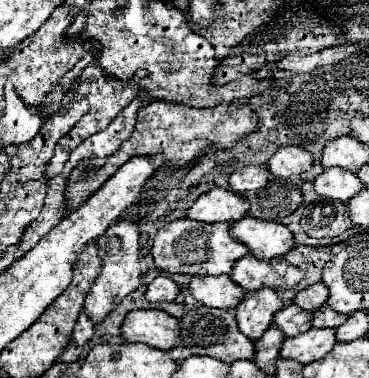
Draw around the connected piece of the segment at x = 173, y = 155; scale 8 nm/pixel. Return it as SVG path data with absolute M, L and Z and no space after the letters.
M153 101L147 107L143 107L137 115L137 125L131 133L129 139L121 145L117 155L109 157L105 167L97 171L97 175L89 175L89 179L81 179L81 171L73 175L73 183L69 183L69 201L73 203L73 209L79 207L91 191L97 191L97 187L117 171L121 163L125 163L133 155L163 155L165 161L171 161L173 167L183 167L185 163L199 159L205 153L205 147L217 145L219 149L233 147L237 139L245 137L245 133L257 129L257 117L255 113L247 107L235 107L231 109L229 105L219 105L215 109L191 109L183 105L173 105L169 101Z

